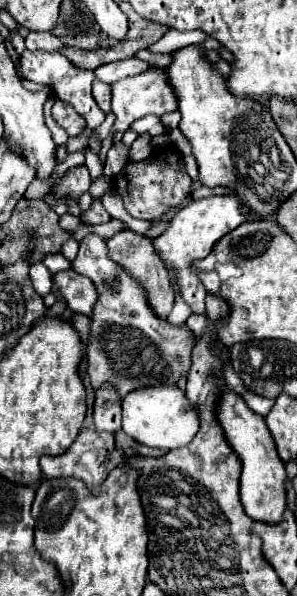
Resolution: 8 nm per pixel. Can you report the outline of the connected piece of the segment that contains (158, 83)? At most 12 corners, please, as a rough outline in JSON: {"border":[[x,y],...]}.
{"border":[[166,71],[126,77],[112,85],[116,123],[102,142],[104,164],[116,131],[144,115],[162,117],[178,101]]}

